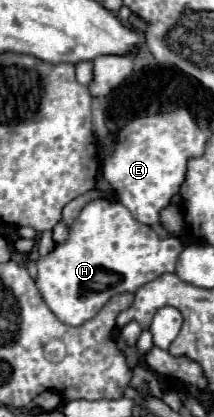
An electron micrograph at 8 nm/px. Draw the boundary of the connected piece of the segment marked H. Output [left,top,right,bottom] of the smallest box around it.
[36,199,182,325]

